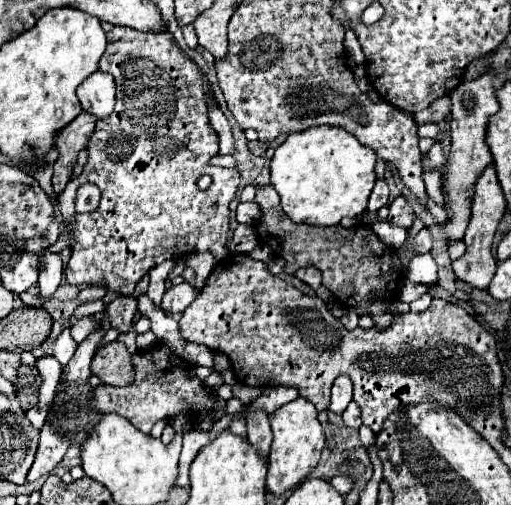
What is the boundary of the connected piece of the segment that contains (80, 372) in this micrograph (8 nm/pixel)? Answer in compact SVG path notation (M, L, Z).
M100 326L96 330L92 330L76 348L72 360L68 362L68 366L64 368L64 378L70 380L72 384L80 384L80 382L86 382L88 376L92 374L90 372L90 360L96 352L96 348L100 346L102 338L104 338L106 330Z

